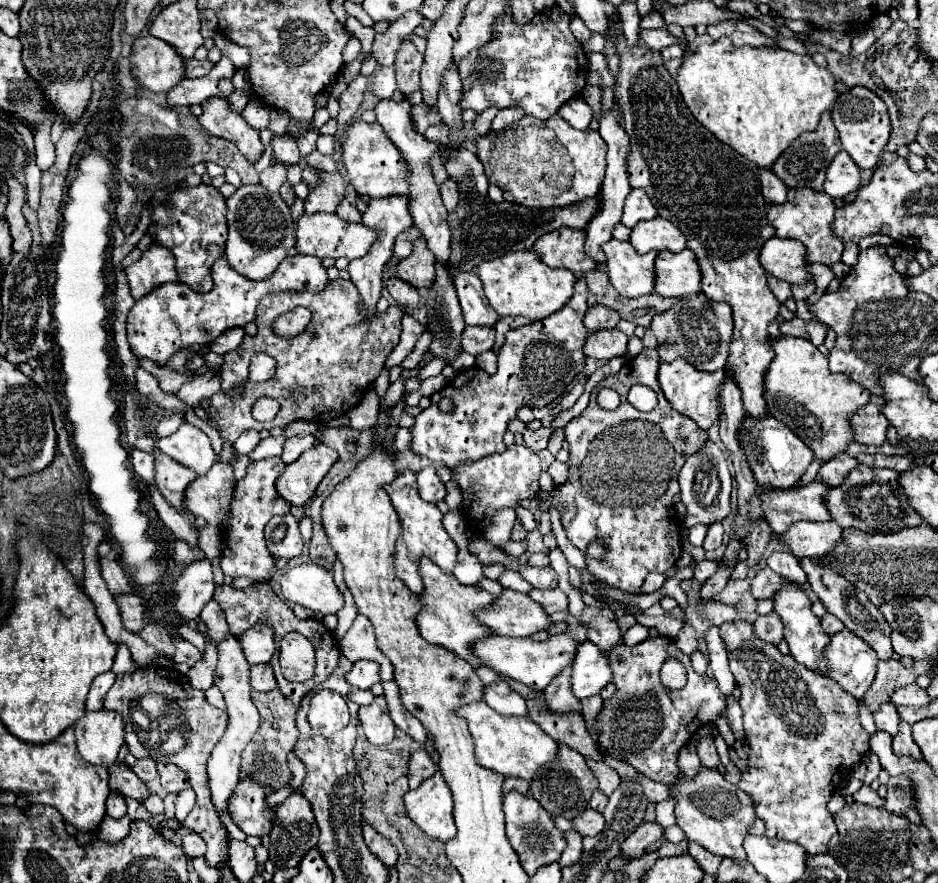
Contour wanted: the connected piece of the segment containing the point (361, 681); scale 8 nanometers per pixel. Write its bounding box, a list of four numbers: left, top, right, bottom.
[345,660,379,690]

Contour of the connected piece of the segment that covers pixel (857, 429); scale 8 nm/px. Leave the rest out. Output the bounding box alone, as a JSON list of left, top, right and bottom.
[849,396,889,446]

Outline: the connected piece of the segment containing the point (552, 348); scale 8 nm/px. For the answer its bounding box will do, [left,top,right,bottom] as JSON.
[411,278,587,468]

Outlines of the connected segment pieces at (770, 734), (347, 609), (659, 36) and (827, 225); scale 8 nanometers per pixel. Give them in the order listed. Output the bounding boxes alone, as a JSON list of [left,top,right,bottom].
[[719,620,869,854],[333,560,357,640],[639,28,681,50],[767,188,843,264]]

